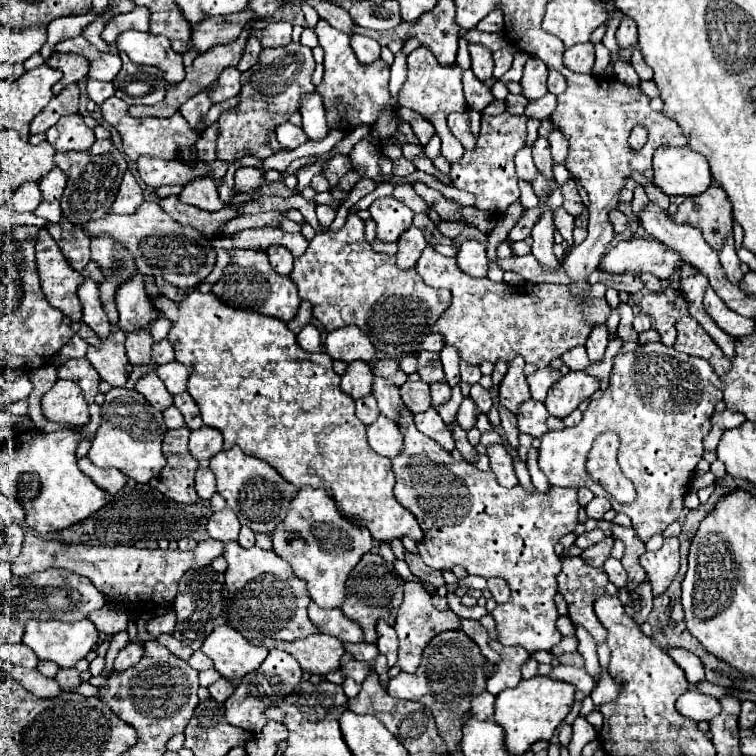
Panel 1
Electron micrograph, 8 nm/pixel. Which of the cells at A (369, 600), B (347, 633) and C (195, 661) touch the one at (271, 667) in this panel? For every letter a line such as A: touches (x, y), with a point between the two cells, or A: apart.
A: apart
B: apart
C: apart

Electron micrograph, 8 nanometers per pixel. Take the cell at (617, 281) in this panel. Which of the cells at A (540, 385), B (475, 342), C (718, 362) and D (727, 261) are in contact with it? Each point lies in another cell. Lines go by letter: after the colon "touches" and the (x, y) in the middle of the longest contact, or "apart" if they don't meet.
A: apart
B: touches (599, 282)
C: apart
D: apart

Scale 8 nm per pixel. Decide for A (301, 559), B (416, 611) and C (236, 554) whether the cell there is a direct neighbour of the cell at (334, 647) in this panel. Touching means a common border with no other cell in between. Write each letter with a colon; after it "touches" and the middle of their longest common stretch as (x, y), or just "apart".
A: apart
B: apart
C: touches (292, 640)

